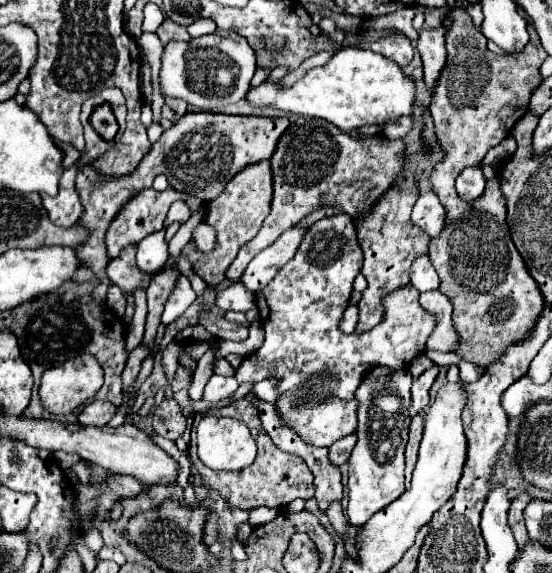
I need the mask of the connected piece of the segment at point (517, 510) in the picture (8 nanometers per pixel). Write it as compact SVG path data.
M524 491L514 499L514 503L508 509L508 525L510 525L512 533L514 533L518 549L522 549L526 545L526 541L528 541L528 533L526 533L526 527L524 527L524 515L522 515L528 501L530 501L530 493Z

